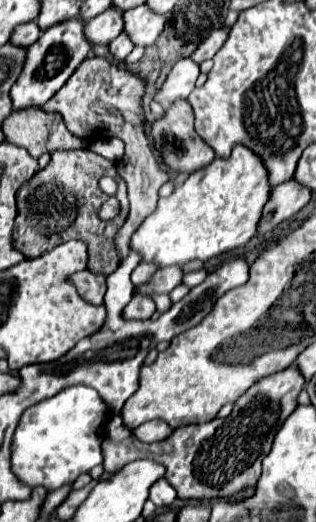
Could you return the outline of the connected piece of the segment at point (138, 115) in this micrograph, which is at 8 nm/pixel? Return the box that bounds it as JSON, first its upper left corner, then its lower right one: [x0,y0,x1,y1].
[44,56,170,258]

